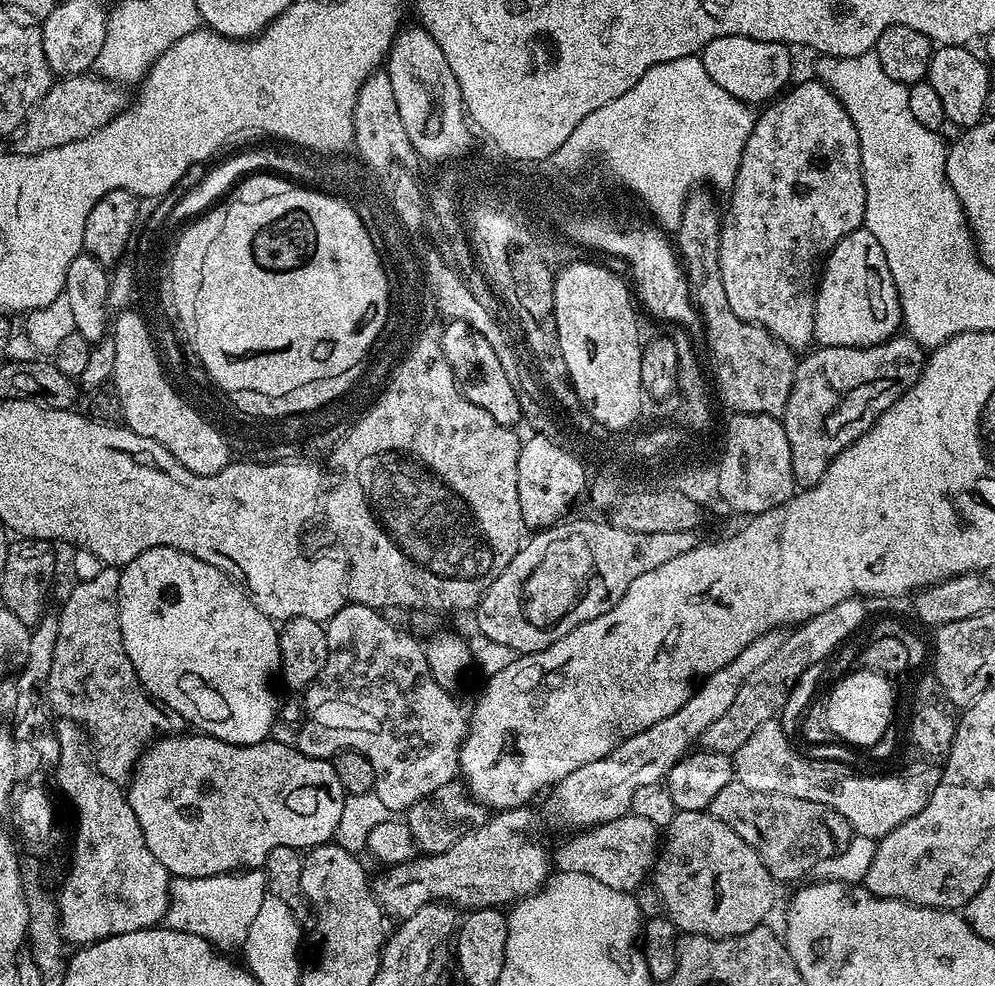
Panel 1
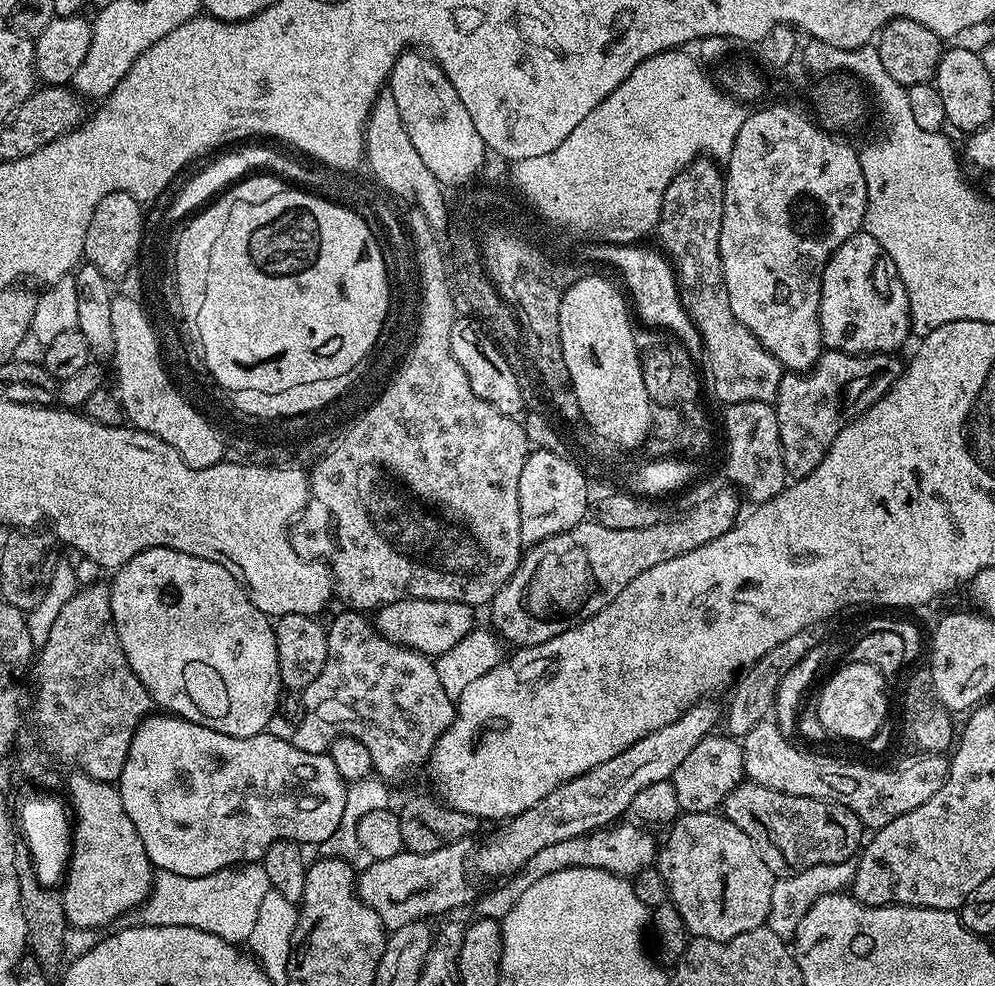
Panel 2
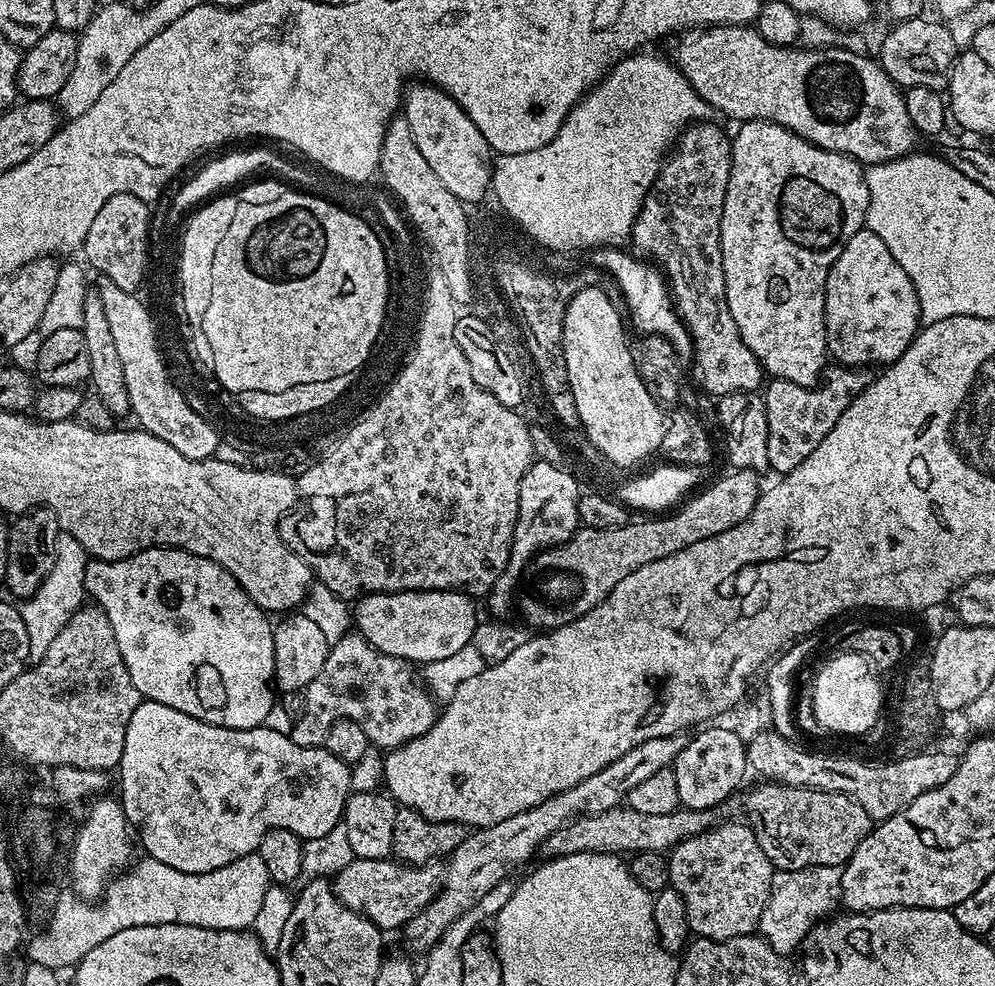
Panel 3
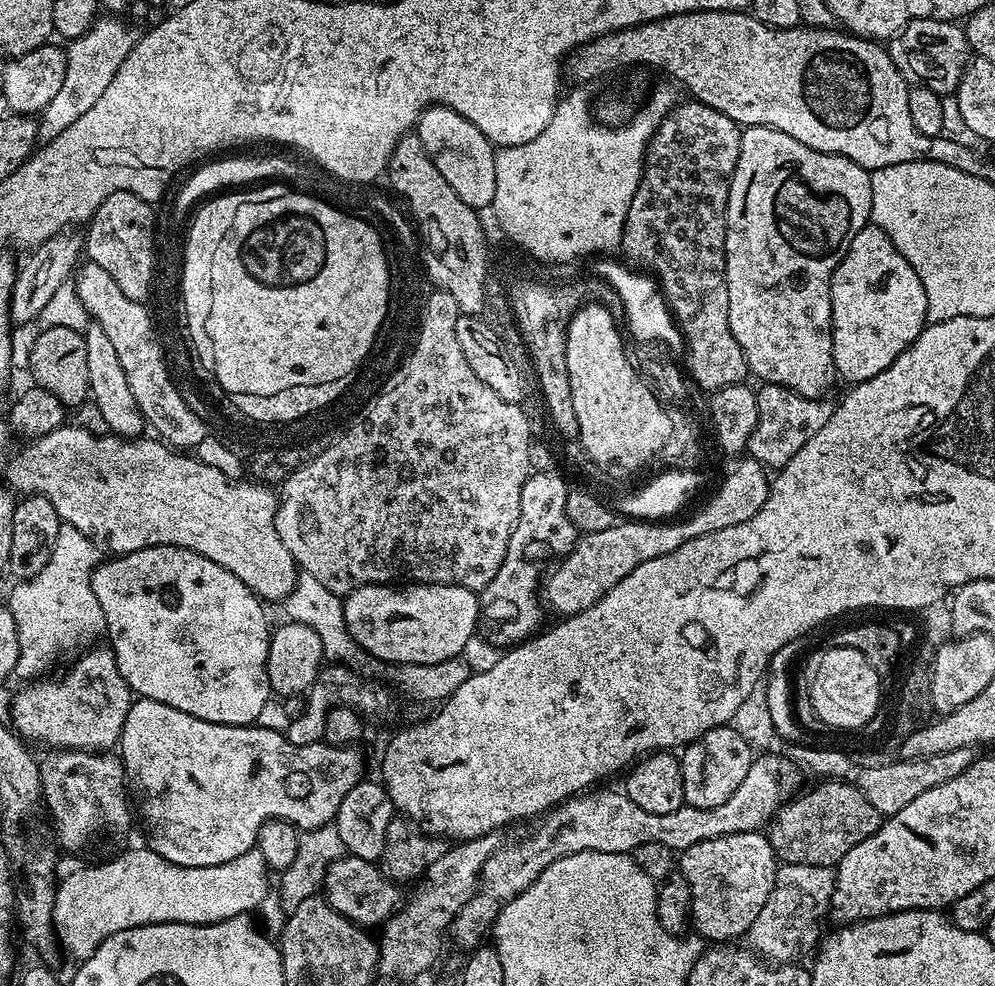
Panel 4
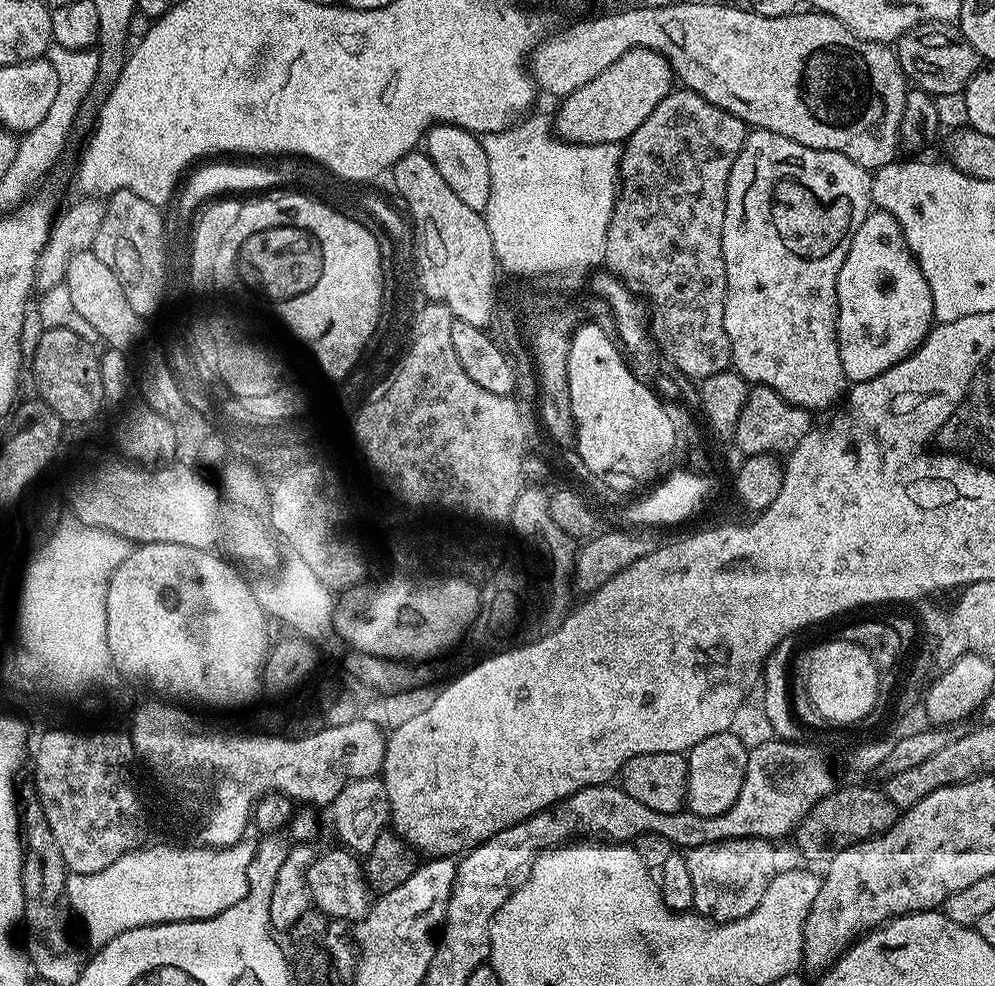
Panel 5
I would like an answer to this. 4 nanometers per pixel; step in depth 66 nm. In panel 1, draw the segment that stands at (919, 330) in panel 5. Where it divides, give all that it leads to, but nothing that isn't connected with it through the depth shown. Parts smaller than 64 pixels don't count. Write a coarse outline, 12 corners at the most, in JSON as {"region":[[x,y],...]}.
{"region":[[861,226],[822,264],[821,348],[869,348],[901,331],[886,254]]}

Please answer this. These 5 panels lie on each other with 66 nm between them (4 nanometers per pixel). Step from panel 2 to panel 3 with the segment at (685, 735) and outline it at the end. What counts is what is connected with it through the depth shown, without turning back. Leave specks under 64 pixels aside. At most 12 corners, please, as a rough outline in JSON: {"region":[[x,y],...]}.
{"region":[[683,735],[650,738],[447,857],[435,900],[402,929],[424,950],[564,824],[621,807]]}

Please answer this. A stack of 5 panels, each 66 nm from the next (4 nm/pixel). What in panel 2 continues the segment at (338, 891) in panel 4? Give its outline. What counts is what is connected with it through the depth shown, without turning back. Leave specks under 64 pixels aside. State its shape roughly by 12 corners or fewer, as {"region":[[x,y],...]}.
{"region":[[471,839],[372,860],[360,900],[384,924],[471,905]]}

